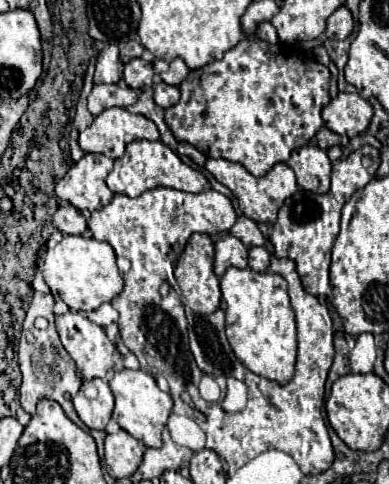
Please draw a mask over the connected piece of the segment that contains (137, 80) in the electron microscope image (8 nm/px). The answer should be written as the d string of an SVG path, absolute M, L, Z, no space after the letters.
M130 59L124 65L124 81L136 91L142 87L150 87L154 81L152 63L146 63L144 59Z

